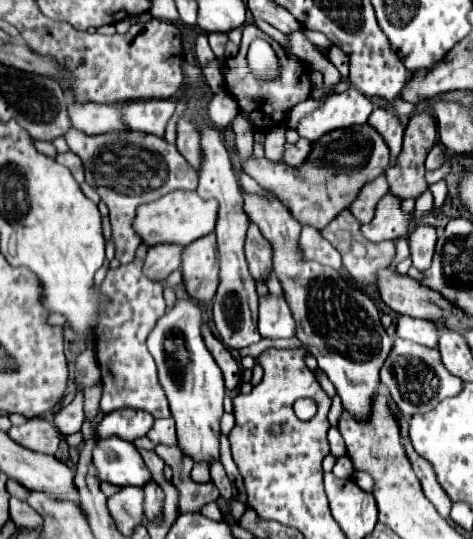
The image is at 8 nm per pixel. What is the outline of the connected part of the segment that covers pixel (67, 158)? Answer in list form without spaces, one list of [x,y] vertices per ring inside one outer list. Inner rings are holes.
[[[72,151],[58,153],[58,155],[54,157],[54,161],[58,161],[60,165],[66,165],[66,167],[72,171],[74,179],[76,179],[78,183],[84,183],[84,169],[82,169],[82,161],[80,161]]]

